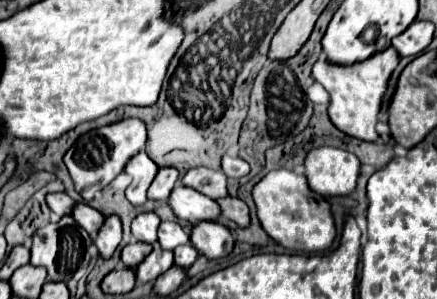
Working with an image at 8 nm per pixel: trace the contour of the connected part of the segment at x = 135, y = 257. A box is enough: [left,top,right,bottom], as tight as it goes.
[121,242,153,268]

